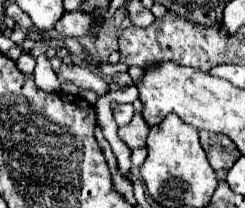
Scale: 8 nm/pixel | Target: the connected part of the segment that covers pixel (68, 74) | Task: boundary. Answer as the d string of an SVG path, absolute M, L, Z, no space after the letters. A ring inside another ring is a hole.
M63 64L57 72L57 78L59 78L59 82L73 82L79 88L93 90L97 96L105 96L109 92L109 84L99 74L95 74L87 64L81 64L81 66Z

